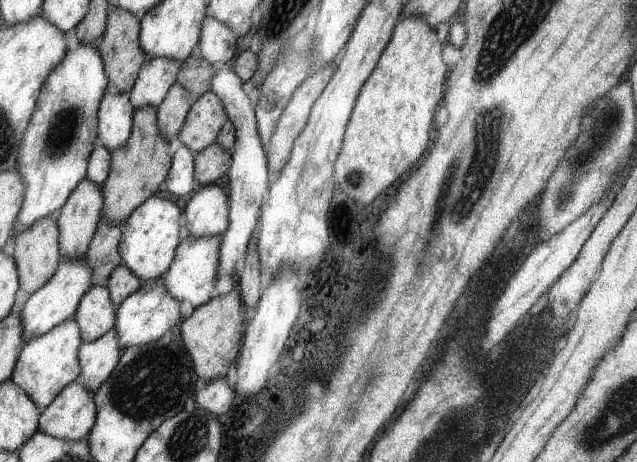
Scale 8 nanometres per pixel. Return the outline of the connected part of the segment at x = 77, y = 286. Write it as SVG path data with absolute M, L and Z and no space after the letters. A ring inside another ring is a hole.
M82 181L70 199L63 205L58 217L59 244L62 246L62 263L58 271L38 291L31 293L30 298L22 305L23 336L26 341L43 336L50 332L56 325L70 320L78 311L80 300L92 287L95 273L89 261L86 259L90 242L95 234L98 222L103 213L103 189L97 183Z

